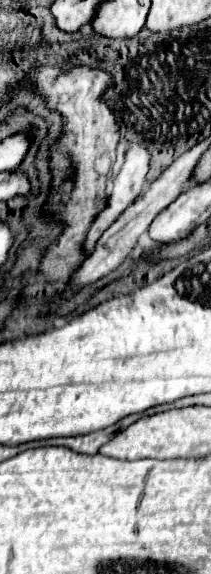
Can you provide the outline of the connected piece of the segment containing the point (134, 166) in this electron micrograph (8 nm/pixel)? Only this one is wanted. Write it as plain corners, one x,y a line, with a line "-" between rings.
132,145
126,153
126,161
118,173
118,177
114,179
114,187
112,193
108,197
108,203
104,207
104,211
94,219
86,241
82,245
84,249
84,257
90,257
92,249
96,247
96,241
102,237
104,229
108,229
108,225
112,225
112,221
116,221
116,217
136,201
136,197
142,191
142,185
146,181
146,173
148,173
148,151
142,145

